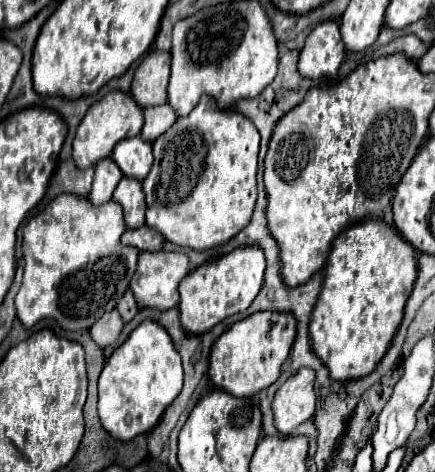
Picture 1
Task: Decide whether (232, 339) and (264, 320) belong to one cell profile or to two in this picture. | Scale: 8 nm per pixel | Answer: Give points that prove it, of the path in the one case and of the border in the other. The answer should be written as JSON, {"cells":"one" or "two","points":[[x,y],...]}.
{"cells":"one","points":[[247,339]]}

